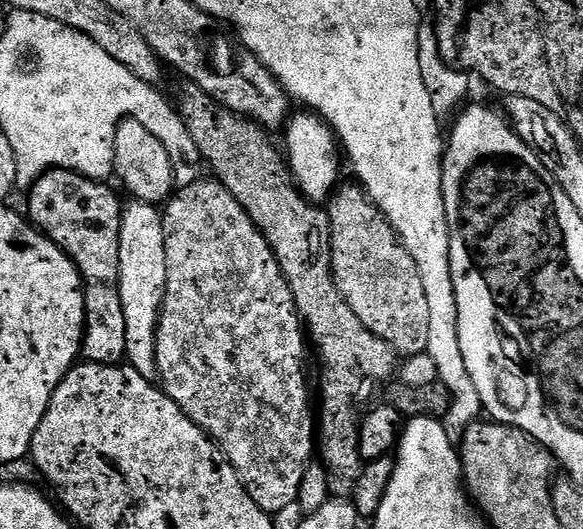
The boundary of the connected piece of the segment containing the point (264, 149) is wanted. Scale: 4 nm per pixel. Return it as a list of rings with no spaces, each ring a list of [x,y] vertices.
[[[182,81],[181,91],[175,97],[177,115],[191,132],[191,140],[195,140],[195,148],[199,148],[201,161],[206,167],[213,169],[212,177],[239,200],[239,204],[251,216],[251,220],[261,229],[261,234],[267,244],[273,249],[281,275],[291,288],[291,296],[295,300],[297,314],[301,317],[308,337],[317,345],[317,354],[321,357],[321,426],[319,422],[319,458],[325,461],[325,470],[330,474],[329,494],[335,498],[352,499],[355,488],[359,484],[359,476],[363,469],[361,456],[361,439],[359,423],[366,413],[367,407],[374,401],[377,385],[390,381],[389,373],[396,371],[399,366],[398,355],[390,346],[375,336],[351,312],[351,308],[337,291],[333,282],[333,253],[331,252],[331,236],[329,235],[328,209],[314,204],[297,189],[293,174],[289,171],[286,155],[280,149],[273,147],[268,138],[266,127],[259,126],[242,114],[231,112],[223,104],[219,104],[203,88],[194,82]]]

